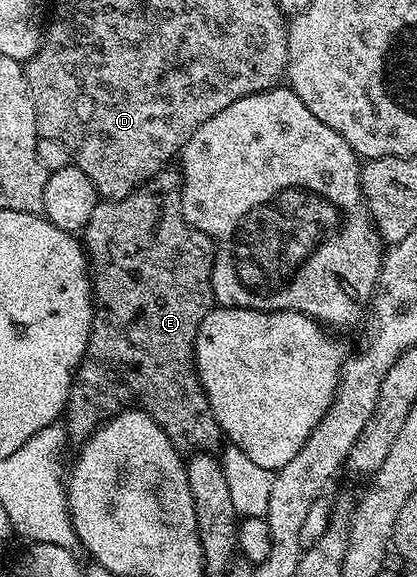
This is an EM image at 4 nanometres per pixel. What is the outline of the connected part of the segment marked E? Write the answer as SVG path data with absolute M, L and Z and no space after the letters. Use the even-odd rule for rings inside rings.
M166 167L162 172L155 173L153 177L142 182L128 196L119 201L99 200L96 208L92 211L92 219L88 219L86 228L81 230L80 240L85 248L88 258L88 268L92 274L92 308L94 314L90 320L90 334L86 350L82 356L82 364L74 372L74 382L70 388L70 394L66 400L64 410L64 424L66 432L71 438L85 439L113 419L123 409L133 406L140 409L153 419L168 435L168 439L174 448L183 455L189 455L199 451L217 450L218 440L223 440L224 434L221 427L216 423L212 415L212 407L208 403L208 395L198 378L198 369L194 365L194 344L200 323L215 308L216 302L212 291L212 279L214 278L214 240L204 235L196 227L192 227L182 214L182 191L180 188L180 173L177 168Z

